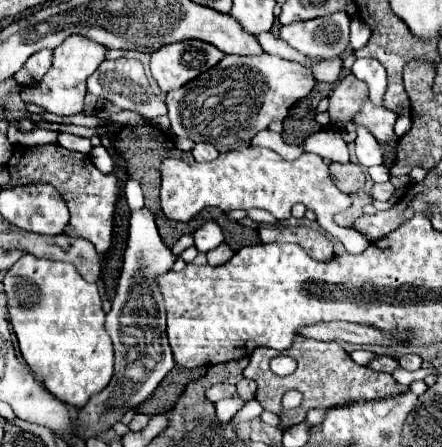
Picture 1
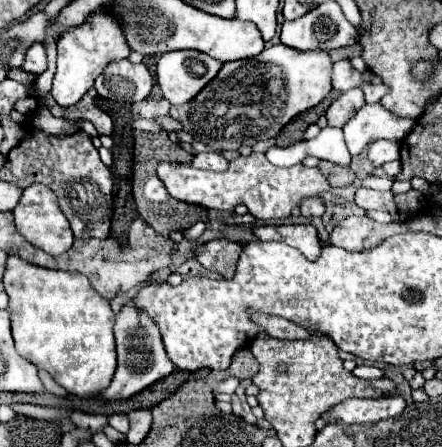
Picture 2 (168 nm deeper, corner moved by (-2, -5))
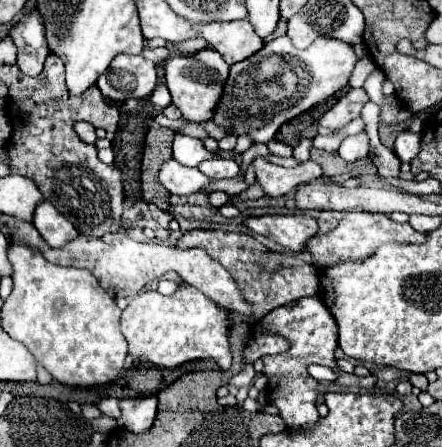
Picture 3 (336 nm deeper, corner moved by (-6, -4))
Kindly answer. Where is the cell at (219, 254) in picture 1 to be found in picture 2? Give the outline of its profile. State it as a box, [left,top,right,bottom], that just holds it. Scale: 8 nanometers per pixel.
[196,240,242,278]

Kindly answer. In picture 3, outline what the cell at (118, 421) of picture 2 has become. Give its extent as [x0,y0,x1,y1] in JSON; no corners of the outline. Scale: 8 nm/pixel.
[96,397,120,419]

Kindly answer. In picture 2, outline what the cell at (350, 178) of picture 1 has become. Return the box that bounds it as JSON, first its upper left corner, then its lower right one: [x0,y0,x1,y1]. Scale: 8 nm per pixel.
[318,162,356,188]

